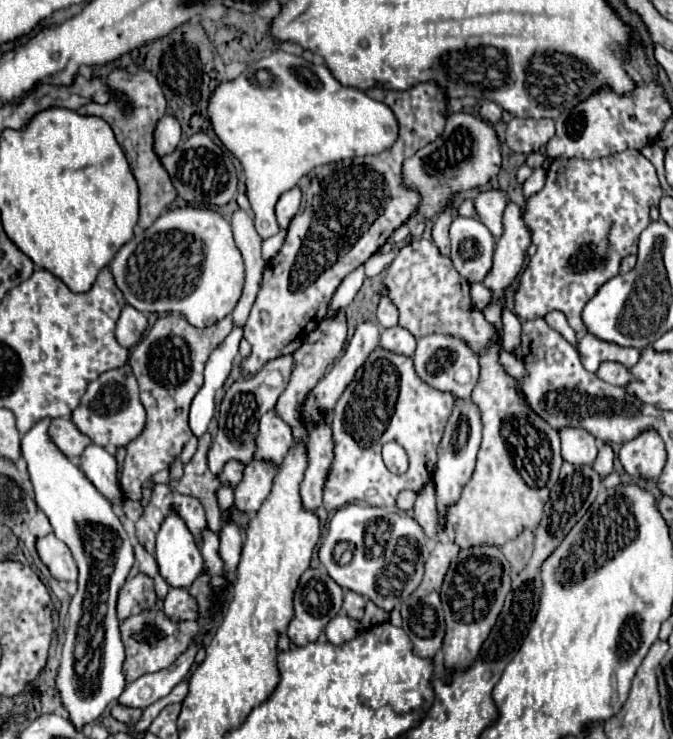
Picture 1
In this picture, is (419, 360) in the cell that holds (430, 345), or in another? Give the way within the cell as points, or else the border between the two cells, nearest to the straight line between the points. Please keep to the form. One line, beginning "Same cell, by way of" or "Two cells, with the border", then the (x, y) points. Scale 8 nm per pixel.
Same cell, by way of (426, 353)

